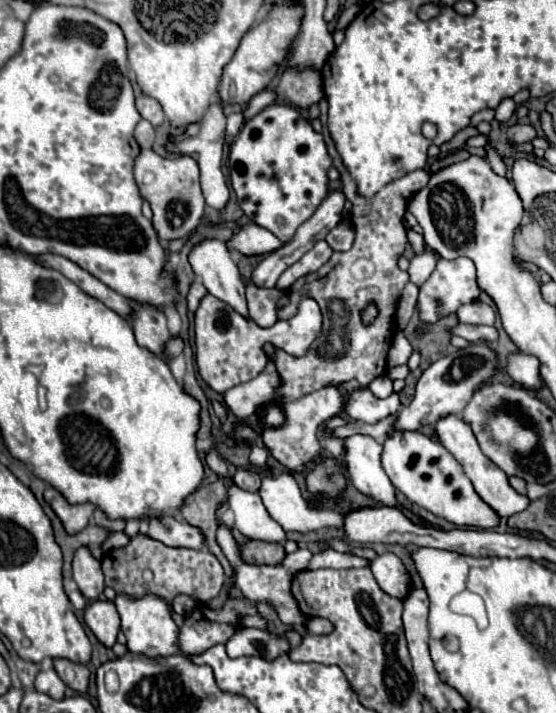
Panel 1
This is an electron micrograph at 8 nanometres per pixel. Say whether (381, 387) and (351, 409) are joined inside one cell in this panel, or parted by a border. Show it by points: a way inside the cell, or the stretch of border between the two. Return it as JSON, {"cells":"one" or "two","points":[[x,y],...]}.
{"cells":"two","points":[[368,387],[370,389],[370,392],[372,392],[372,394],[374,394],[376,398],[389,398],[393,393]]}

